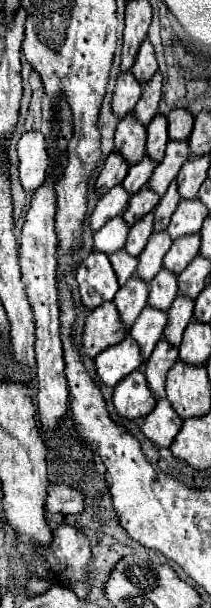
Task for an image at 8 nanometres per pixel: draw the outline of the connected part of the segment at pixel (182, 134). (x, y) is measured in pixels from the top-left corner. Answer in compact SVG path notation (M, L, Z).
M173 109L169 115L169 139L187 139L191 129L193 129L193 123L195 123L195 117L191 115L191 111L187 109Z

